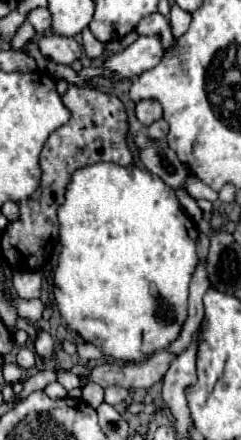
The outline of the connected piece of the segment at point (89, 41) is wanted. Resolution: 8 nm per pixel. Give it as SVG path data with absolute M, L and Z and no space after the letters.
M87 28L83 30L83 48L85 48L85 52L87 52L89 58L99 58L99 56L103 56L105 46L106 44L99 42Z

